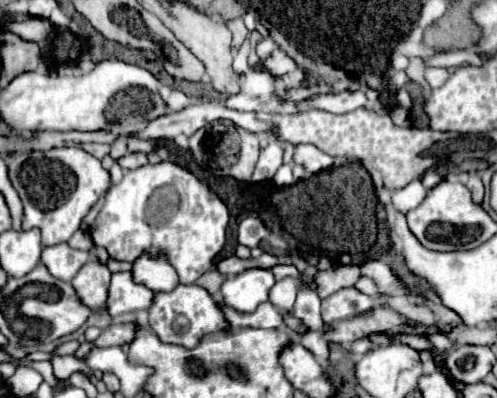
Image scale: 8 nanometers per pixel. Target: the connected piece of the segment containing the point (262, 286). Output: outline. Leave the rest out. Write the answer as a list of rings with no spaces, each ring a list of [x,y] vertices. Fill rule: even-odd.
[[[246,269],[222,285],[222,299],[226,305],[242,313],[252,313],[262,301],[268,299],[268,291],[274,285],[274,275],[270,269]]]

